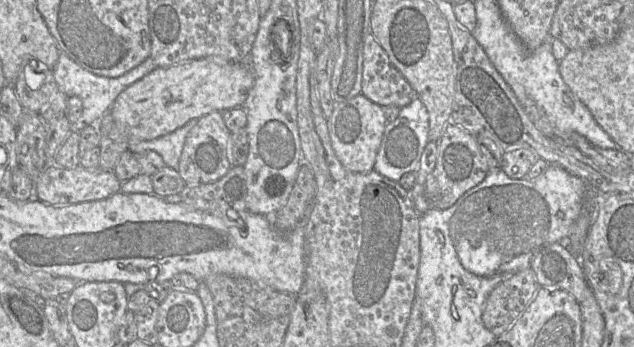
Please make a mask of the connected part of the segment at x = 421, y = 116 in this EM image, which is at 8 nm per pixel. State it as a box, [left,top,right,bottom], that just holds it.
[373,97,429,183]

